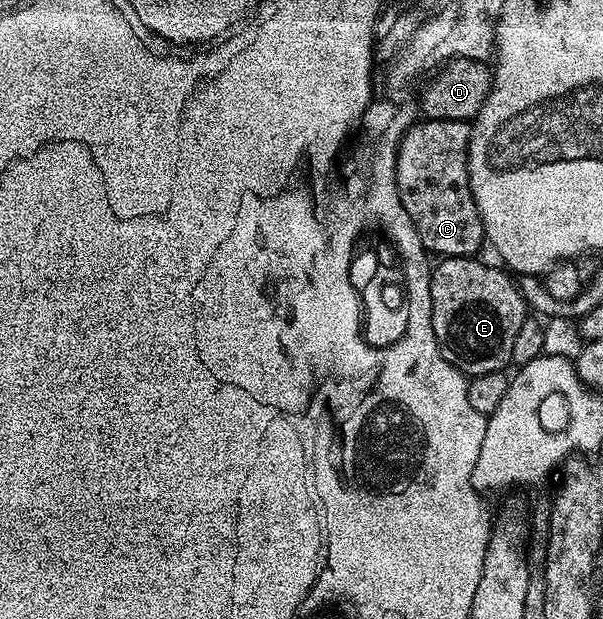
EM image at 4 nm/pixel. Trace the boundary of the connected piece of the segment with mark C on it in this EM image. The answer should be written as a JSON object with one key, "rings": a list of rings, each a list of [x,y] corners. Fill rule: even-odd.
{"rings":[[[424,118],[411,126],[399,142],[395,162],[395,185],[399,189],[401,205],[405,205],[405,213],[409,213],[409,221],[413,221],[423,247],[435,257],[449,259],[475,257],[480,254],[479,246],[484,246],[485,243],[483,222],[477,213],[477,205],[473,201],[467,172],[467,150],[470,140],[470,122]]]}

